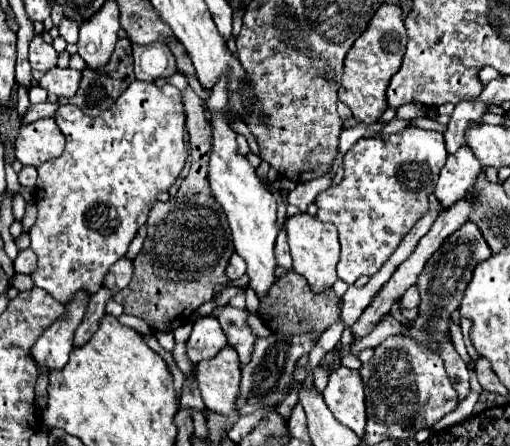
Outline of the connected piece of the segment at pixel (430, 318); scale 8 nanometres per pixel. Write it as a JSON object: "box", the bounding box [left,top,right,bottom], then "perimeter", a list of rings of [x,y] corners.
{"box":[350,222,492,402],"perimeter":[[[466,222],[462,228],[458,228],[452,236],[448,236],[444,240],[444,244],[438,248],[438,252],[432,254],[432,258],[426,262],[422,274],[416,280],[416,286],[420,290],[420,306],[418,306],[418,316],[406,324],[398,322],[394,316],[384,316],[384,320],[380,320],[380,324],[376,324],[376,328],[364,336],[364,338],[354,338],[350,344],[350,354],[360,356],[362,350],[366,348],[376,348],[378,344],[382,344],[388,336],[396,336],[396,334],[404,334],[404,336],[412,336],[412,340],[416,340],[416,344],[420,344],[422,348],[432,348],[432,352],[436,352],[442,360],[444,360],[444,368],[448,372],[448,378],[452,380],[452,386],[456,388],[460,402],[470,394],[470,384],[468,384],[468,370],[466,364],[462,362],[460,354],[454,348],[454,342],[450,338],[450,318],[452,312],[460,308],[460,300],[464,298],[464,288],[468,286],[468,280],[472,278],[472,272],[476,268],[476,264],[488,260],[488,256],[492,254],[490,246],[486,244],[480,228],[476,224]]]}

